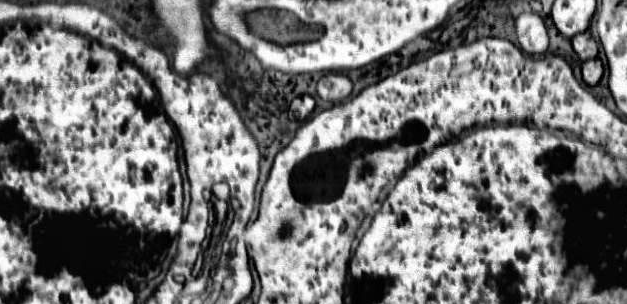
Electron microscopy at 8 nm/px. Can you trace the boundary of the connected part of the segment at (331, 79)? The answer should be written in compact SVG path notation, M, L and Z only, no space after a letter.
M327 73L317 83L317 95L329 103L337 103L337 101L349 97L351 89L353 89L353 85L351 85L349 77L345 77L343 73Z

